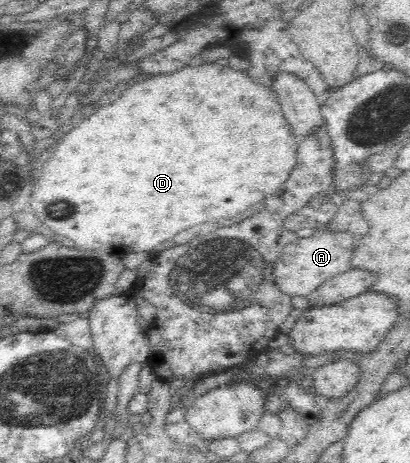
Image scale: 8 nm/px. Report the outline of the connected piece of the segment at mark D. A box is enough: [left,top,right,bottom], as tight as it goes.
[29,62,299,256]

